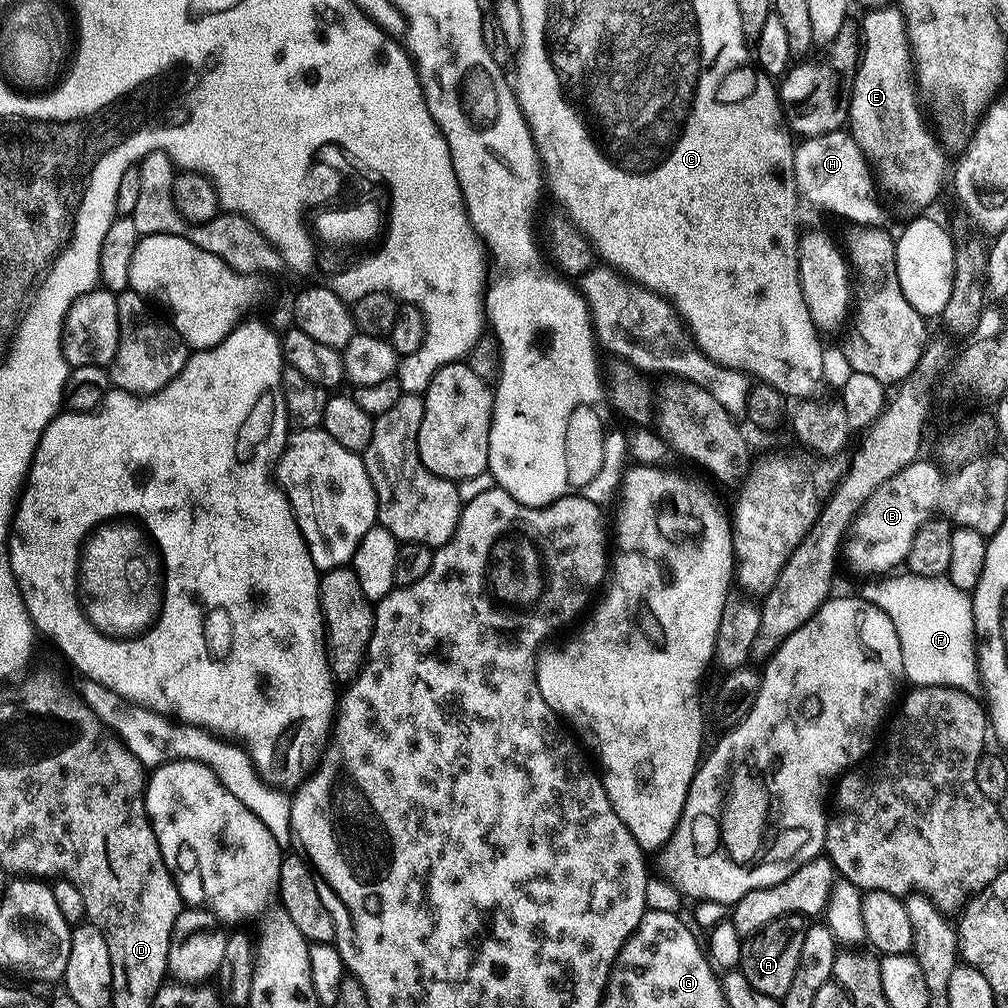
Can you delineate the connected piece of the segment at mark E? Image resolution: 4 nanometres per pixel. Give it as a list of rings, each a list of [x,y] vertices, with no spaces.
[[[896,6],[874,8],[863,14],[864,24],[859,25],[862,37],[860,65],[852,83],[846,124],[854,142],[858,142],[874,165],[883,185],[885,182],[893,194],[901,196],[906,203],[924,208],[939,198],[944,184],[946,188],[950,160],[948,164],[946,149],[930,127],[922,107],[912,45],[908,42],[908,23]]]

